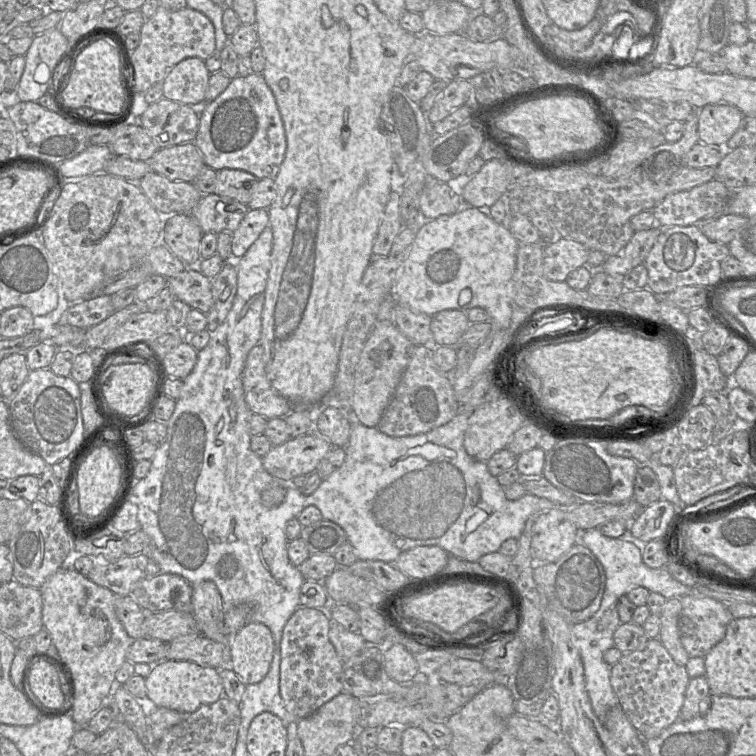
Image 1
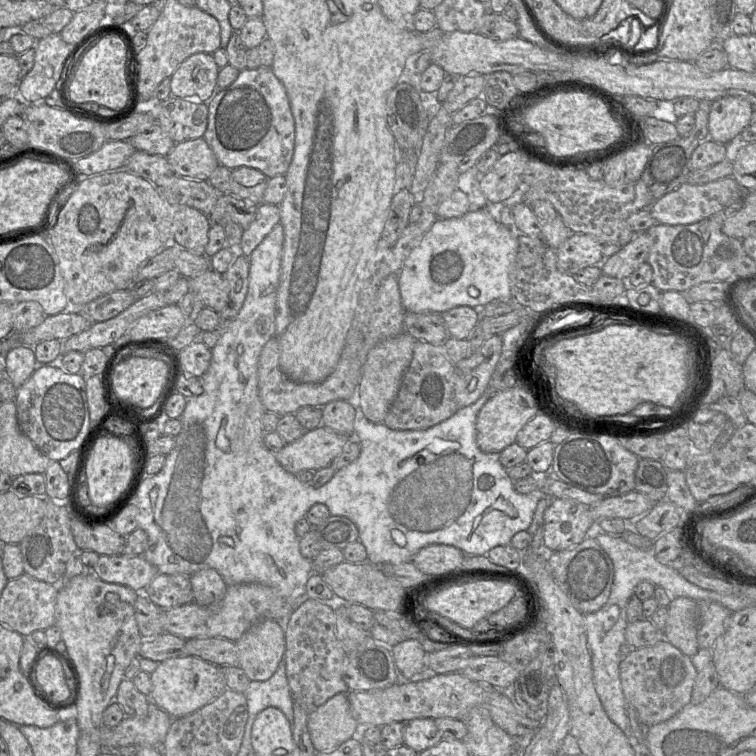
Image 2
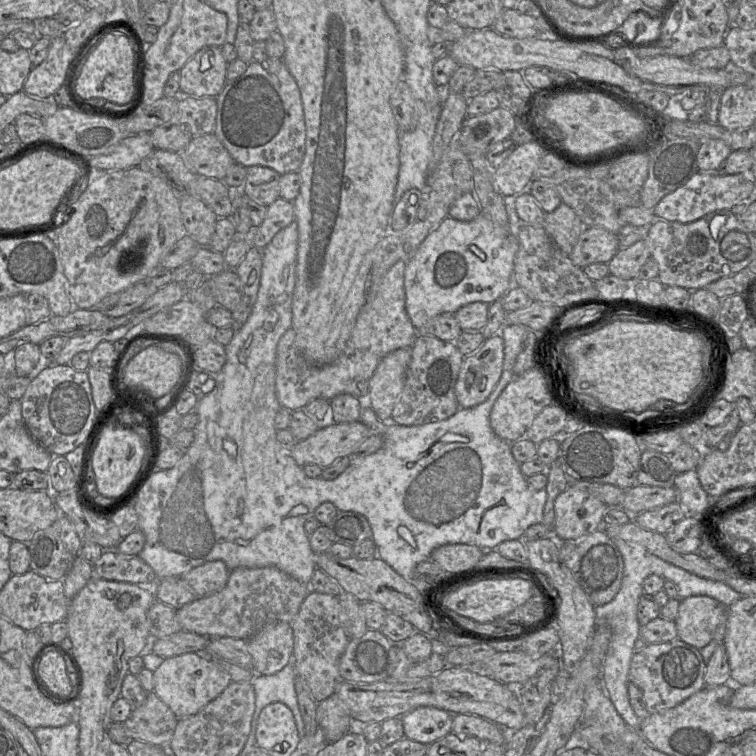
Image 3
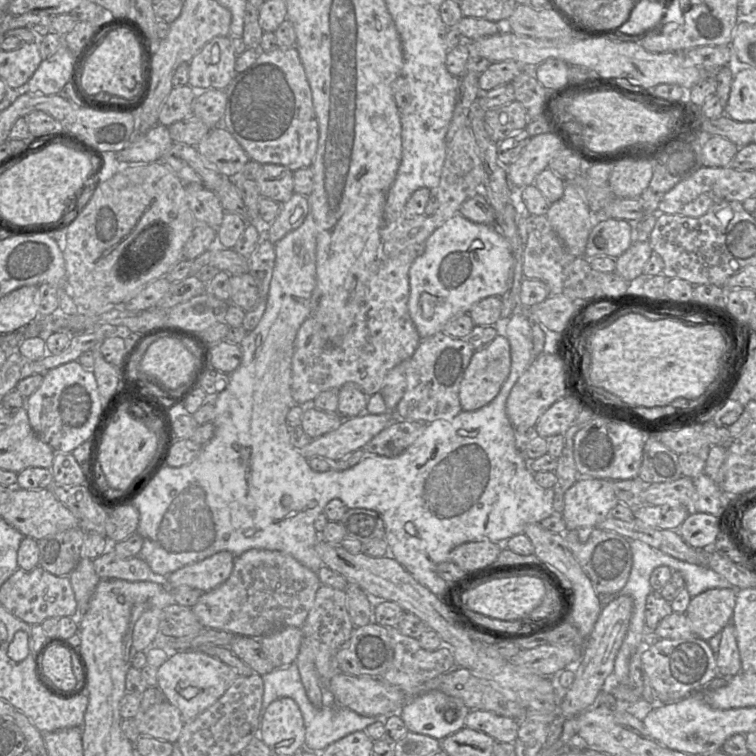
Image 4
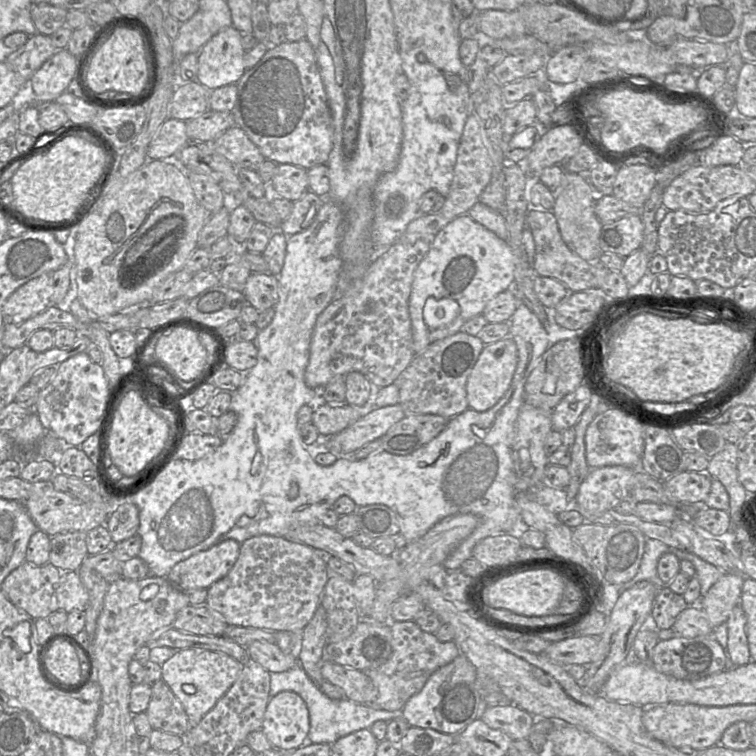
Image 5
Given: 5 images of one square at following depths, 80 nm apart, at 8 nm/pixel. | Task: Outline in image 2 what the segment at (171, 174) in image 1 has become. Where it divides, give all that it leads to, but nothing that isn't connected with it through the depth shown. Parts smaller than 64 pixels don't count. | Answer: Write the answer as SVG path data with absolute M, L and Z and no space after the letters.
M203 137L176 143L166 158L176 175L194 180L208 180L220 165Z

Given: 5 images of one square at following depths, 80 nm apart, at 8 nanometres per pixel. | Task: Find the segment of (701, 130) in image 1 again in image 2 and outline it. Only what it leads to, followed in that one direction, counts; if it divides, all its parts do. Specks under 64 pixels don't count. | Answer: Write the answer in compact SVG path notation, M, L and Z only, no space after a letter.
M724 96L711 103L708 116L708 138L727 145L731 150L739 145L739 134L748 126L754 107L738 96Z

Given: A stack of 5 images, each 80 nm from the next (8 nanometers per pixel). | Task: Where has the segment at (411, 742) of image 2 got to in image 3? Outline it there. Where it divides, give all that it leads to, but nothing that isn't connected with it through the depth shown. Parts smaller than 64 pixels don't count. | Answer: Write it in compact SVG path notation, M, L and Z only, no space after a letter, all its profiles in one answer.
M420 706L401 717L404 737L430 745L451 733L454 714L431 706Z

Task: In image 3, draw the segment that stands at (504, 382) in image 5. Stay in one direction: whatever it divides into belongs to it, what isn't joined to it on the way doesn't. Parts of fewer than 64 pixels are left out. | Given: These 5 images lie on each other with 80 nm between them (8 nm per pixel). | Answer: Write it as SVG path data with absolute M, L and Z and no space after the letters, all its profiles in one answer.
M500 332L464 358L455 383L460 408L472 408L488 399L501 378L503 363L504 341Z

